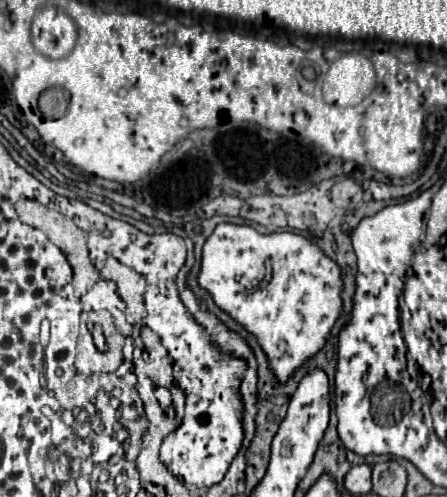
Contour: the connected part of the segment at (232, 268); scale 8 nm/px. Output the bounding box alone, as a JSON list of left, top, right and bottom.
[198,224,344,384]

